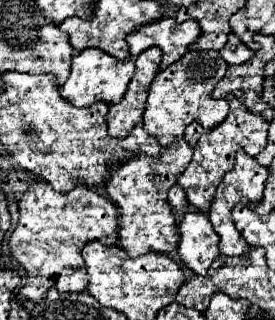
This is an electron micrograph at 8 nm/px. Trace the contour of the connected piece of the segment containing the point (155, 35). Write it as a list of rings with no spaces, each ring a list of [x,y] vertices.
[[[163,18],[157,24],[147,24],[139,28],[137,32],[127,36],[131,56],[139,56],[143,50],[157,46],[163,50],[163,60],[161,60],[161,70],[167,68],[169,64],[177,62],[187,50],[189,44],[197,42],[201,36],[201,26],[195,22],[183,22],[177,24],[171,18]]]

